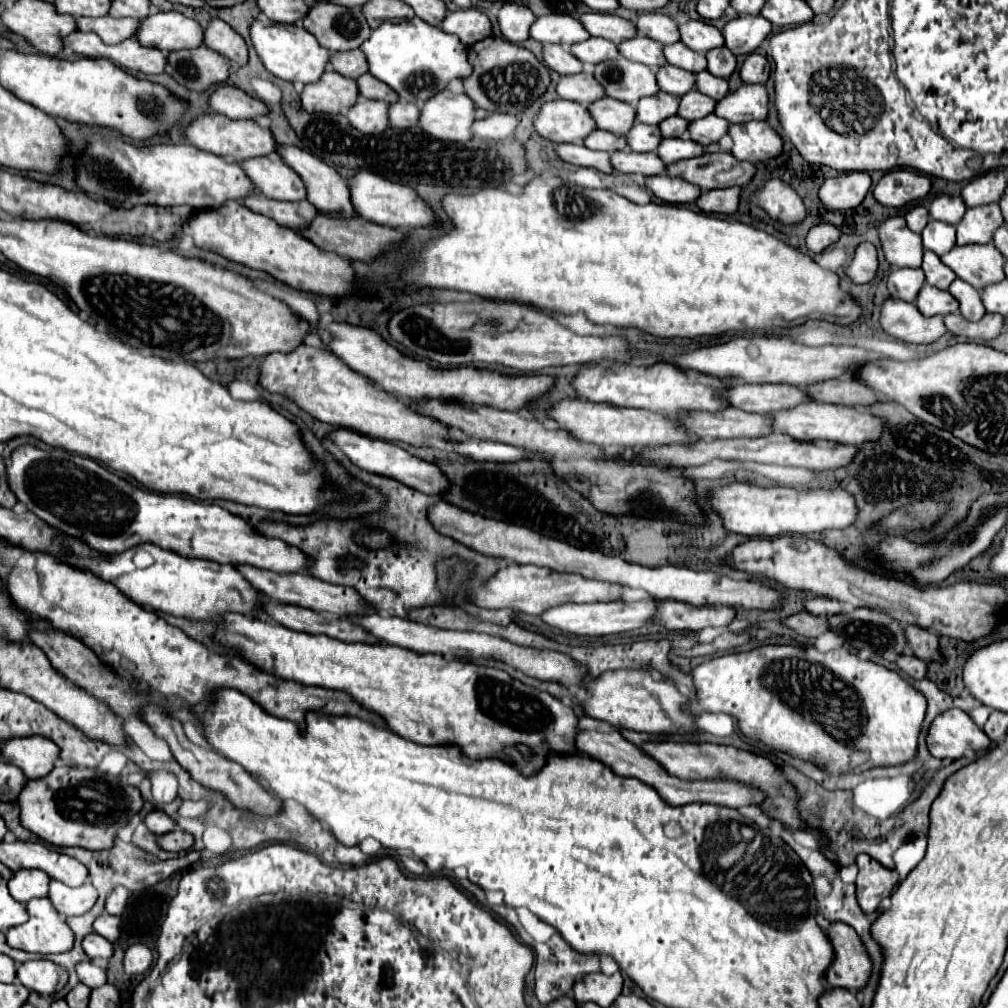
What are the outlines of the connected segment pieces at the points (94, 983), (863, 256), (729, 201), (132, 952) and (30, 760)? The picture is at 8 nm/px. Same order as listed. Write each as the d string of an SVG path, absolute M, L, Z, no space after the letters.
M79 962L75 966L75 972L79 976L79 980L83 984L87 984L89 988L97 988L101 984L107 982L107 976L105 976L105 970L101 970L99 966L95 966L93 962Z
M861 242L855 248L851 264L845 268L845 274L855 284L865 284L873 280L877 272L877 250L871 242Z
M737 186L707 190L707 192L701 192L701 196L695 200L695 204L703 212L733 214L739 206L739 192L741 192L741 188L737 188Z
M133 944L131 948L125 950L123 968L127 974L143 974L151 966L151 962L153 962L153 954L143 944Z
M43 736L13 738L3 744L1 758L21 768L25 778L33 780L51 772L53 762L59 758L59 748Z

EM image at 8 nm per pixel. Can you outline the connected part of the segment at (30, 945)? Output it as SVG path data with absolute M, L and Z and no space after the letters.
M33 898L27 902L29 920L5 932L7 944L17 950L35 954L67 952L73 946L71 928L59 920L57 910L47 898Z

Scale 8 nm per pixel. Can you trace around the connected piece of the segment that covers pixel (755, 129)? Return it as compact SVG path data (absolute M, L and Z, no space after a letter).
M753 120L745 124L731 124L729 136L733 138L731 154L753 164L781 154L783 148L779 134L767 122Z

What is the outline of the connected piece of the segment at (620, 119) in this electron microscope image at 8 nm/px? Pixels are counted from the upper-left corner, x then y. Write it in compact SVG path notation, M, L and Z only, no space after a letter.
M607 96L589 104L587 110L599 130L607 130L619 136L623 136L623 132L627 132L627 128L631 128L631 124L635 122L633 106L623 104L619 100L611 100Z

